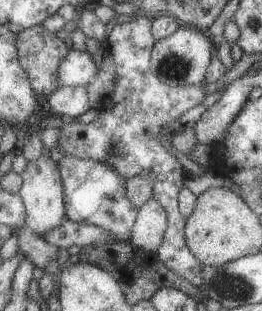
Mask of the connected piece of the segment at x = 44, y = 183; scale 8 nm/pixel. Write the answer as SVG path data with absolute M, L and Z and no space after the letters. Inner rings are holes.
M41 155L27 164L22 176L24 183L19 194L26 204L26 226L42 236L65 218L60 174L56 163Z

